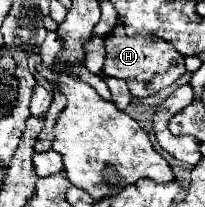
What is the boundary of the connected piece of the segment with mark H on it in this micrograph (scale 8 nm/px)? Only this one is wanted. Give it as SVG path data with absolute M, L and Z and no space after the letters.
M118 24L104 40L106 46L106 62L104 62L104 74L106 76L114 76L114 78L122 78L128 82L128 88L132 92L132 96L136 98L146 98L150 94L156 94L158 90L174 84L184 72L184 58L182 54L178 54L178 50L158 38L158 36L126 36L122 26Z

